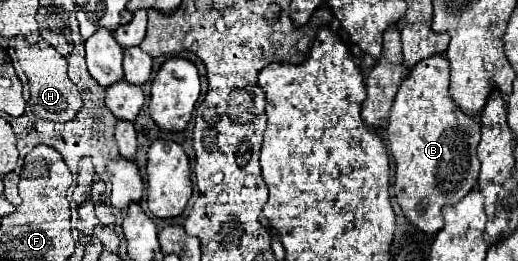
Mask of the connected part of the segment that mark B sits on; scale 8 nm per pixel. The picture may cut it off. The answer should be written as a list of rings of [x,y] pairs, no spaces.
[[[430,56],[416,64],[408,78],[402,82],[394,106],[390,110],[388,118],[388,152],[394,158],[394,196],[400,204],[406,220],[416,226],[418,230],[432,234],[440,232],[444,228],[442,220],[442,208],[444,206],[456,206],[468,192],[472,192],[478,184],[478,170],[480,162],[476,158],[476,146],[480,142],[480,124],[476,118],[466,116],[448,94],[448,72],[450,64],[446,56]]]

